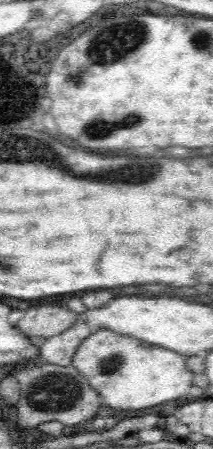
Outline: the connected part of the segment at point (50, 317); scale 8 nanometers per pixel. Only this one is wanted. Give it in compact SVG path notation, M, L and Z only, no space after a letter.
M40 306L25 312L17 328L28 338L48 339L68 332L81 321L80 316L70 309Z

